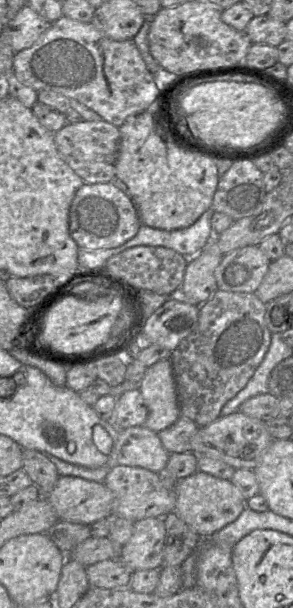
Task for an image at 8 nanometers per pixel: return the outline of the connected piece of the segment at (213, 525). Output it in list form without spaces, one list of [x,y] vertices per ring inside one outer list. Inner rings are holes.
[[[199,470],[184,479],[179,479],[175,486],[175,494],[176,504],[173,512],[202,539],[211,537],[234,522],[246,508],[242,493],[231,480],[220,479]]]

